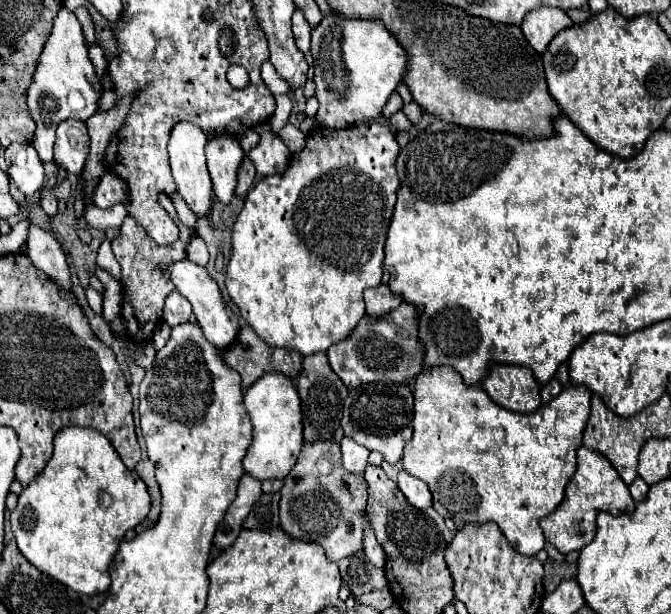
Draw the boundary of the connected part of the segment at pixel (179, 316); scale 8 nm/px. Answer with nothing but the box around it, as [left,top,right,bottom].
[162,290,192,326]

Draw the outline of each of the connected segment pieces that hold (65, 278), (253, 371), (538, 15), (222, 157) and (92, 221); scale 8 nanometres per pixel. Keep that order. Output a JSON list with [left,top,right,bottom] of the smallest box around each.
[[26,224,72,294],[220,326,302,390],[522,8,574,52],[206,136,244,204],[84,203,126,230]]

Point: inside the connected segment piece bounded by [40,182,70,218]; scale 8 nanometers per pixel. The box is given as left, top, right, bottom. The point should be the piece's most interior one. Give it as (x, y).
(49, 202)

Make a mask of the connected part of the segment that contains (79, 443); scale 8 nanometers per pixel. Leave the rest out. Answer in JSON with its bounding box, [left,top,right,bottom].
[10,426,150,596]

